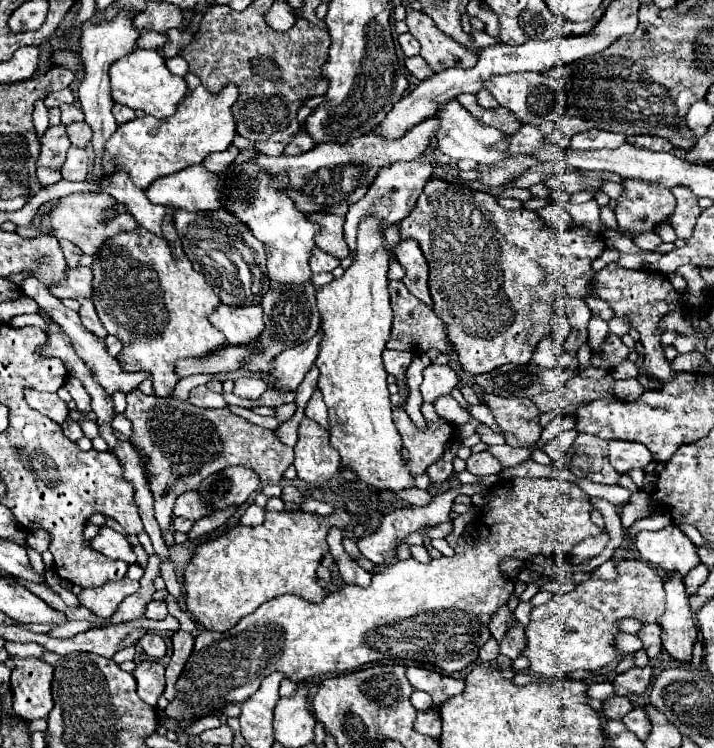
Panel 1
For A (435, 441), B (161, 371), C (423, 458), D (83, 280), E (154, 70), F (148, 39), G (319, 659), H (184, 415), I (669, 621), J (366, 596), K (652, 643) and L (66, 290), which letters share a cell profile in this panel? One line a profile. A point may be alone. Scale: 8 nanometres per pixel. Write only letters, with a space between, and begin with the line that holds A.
A C
B
D L
E
F
G J
H
I
K

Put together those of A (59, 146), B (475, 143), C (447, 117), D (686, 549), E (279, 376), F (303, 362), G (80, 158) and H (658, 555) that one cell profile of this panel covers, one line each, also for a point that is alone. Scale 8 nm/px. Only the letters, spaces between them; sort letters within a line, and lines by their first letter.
A
B C
D H
E F
G

